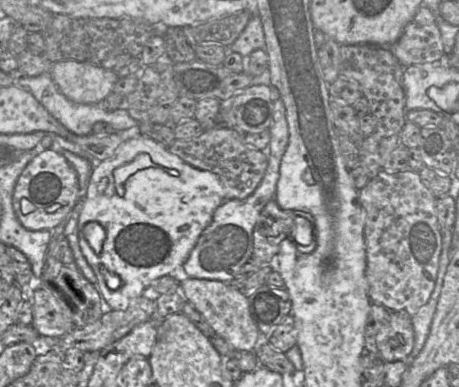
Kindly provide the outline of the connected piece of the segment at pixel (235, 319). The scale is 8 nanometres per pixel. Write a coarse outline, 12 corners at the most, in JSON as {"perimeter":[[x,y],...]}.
{"perimeter":[[181,281],[185,300],[235,350],[254,352],[259,330],[242,291]]}

